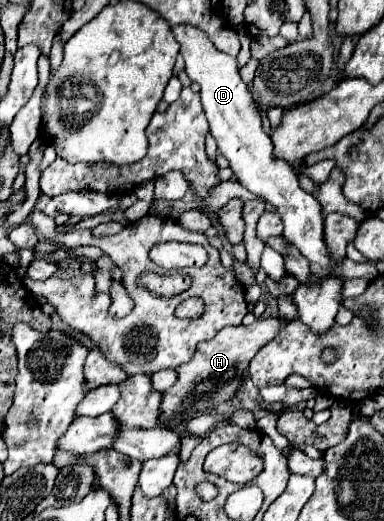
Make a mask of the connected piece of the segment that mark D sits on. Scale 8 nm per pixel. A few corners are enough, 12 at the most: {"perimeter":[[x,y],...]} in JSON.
{"perimeter":[[171,26],[239,184],[283,218],[317,282],[337,276],[323,212],[261,126],[235,56]]}

